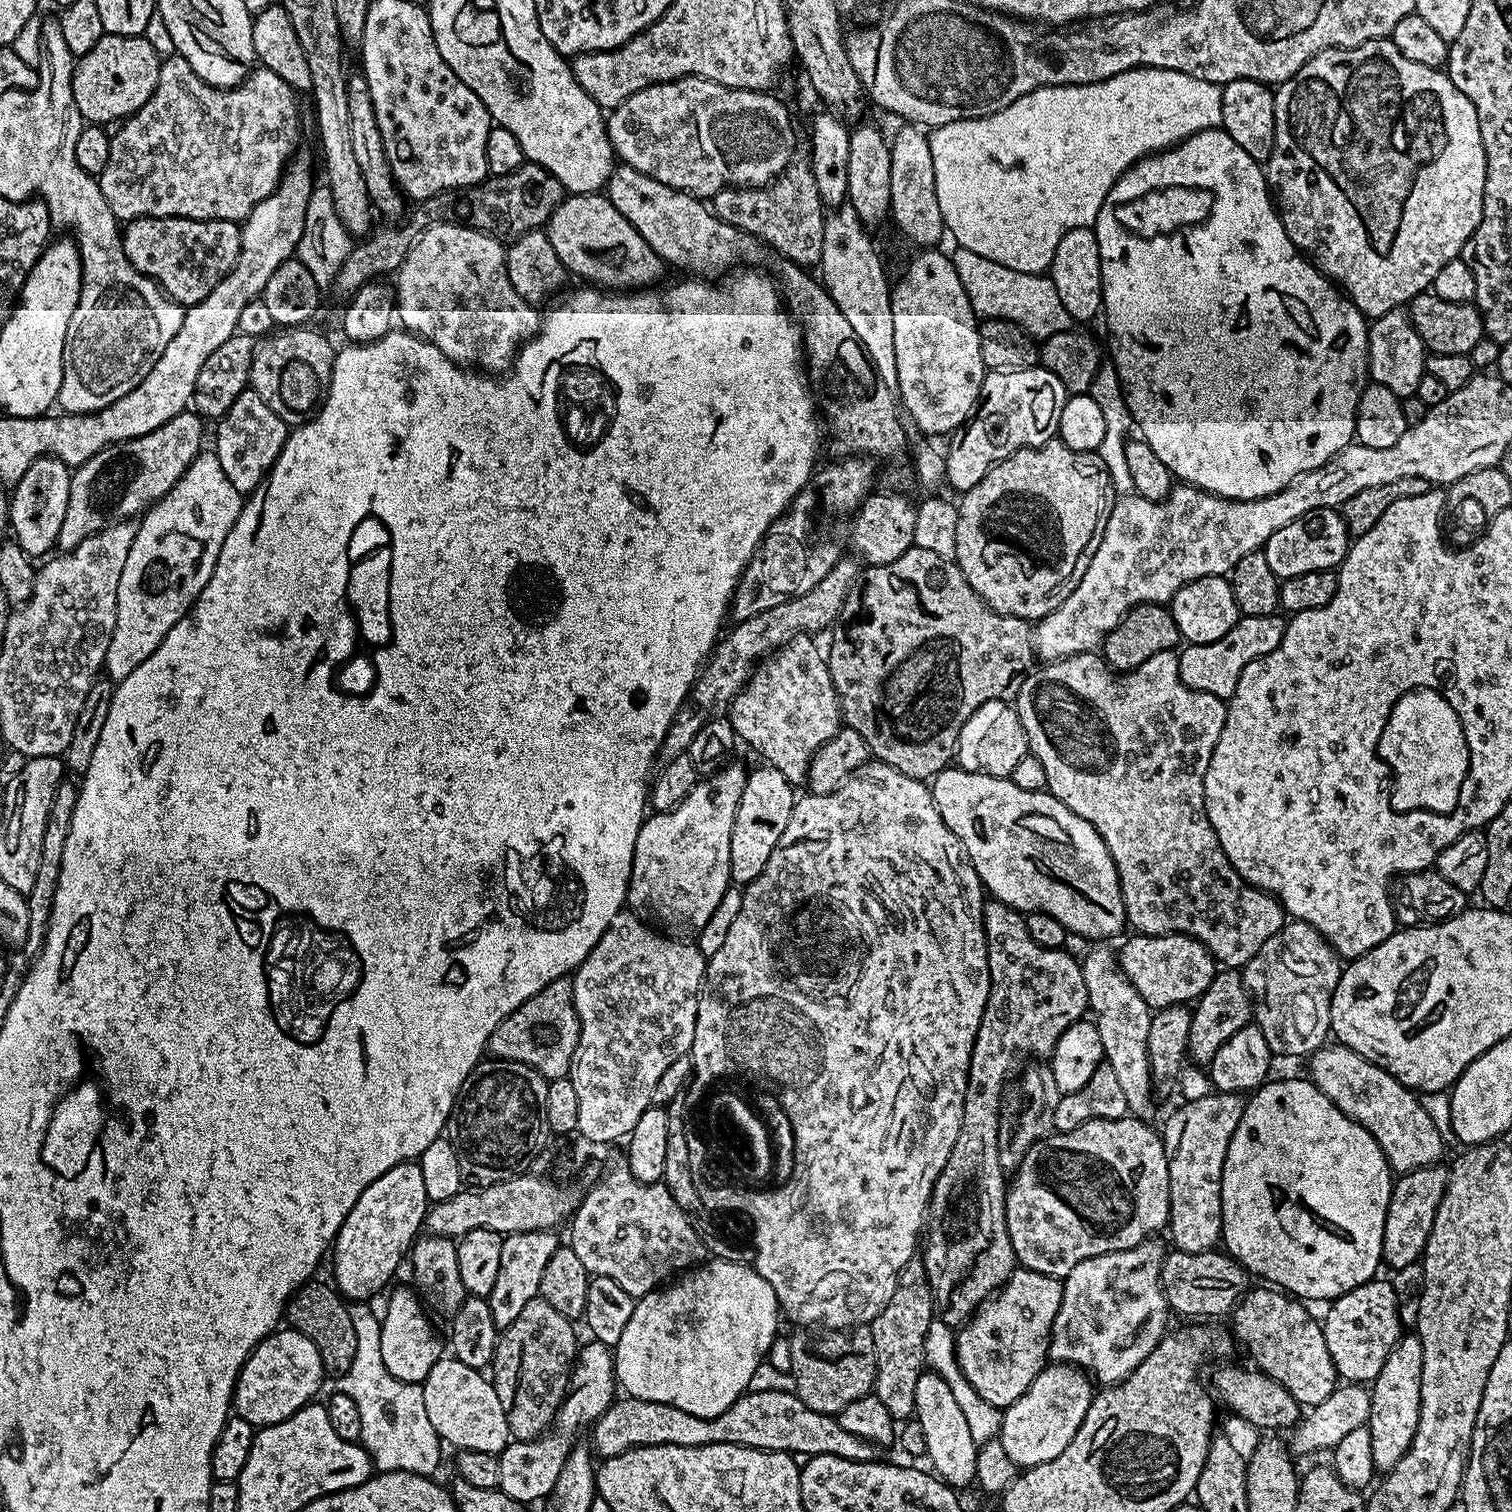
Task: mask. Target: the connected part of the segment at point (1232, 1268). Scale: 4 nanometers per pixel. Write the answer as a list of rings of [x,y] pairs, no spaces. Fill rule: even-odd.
[[[1220,1250],[1211,1252],[1169,1251],[1160,1264],[1160,1285],[1164,1301],[1173,1313],[1181,1312],[1188,1318],[1208,1318],[1231,1313],[1240,1297],[1249,1291],[1249,1273],[1245,1272],[1231,1256]]]

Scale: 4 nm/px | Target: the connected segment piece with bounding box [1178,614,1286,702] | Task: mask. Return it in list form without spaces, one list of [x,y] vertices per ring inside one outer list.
[[[1283,615],[1241,616],[1239,622],[1218,642],[1209,644],[1188,644],[1185,652],[1179,653],[1178,674],[1190,690],[1214,694],[1225,702],[1231,700],[1234,690],[1238,690],[1238,678],[1251,660],[1270,654],[1282,642],[1286,620]]]

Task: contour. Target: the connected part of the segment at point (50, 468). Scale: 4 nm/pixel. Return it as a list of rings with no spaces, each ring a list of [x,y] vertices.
[[[51,455],[35,460],[30,470],[26,470],[26,474],[22,474],[20,481],[11,489],[8,506],[10,532],[27,556],[44,558],[53,551],[52,547],[57,547],[62,518],[66,518],[71,481],[72,472],[68,465]]]

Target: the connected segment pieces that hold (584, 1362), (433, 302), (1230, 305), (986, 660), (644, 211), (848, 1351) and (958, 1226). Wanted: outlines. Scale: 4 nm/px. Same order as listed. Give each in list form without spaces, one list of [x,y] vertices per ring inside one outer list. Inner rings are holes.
[[[588,1342],[576,1354],[570,1381],[571,1392],[564,1397],[564,1405],[556,1415],[550,1431],[535,1440],[512,1440],[498,1453],[500,1458],[500,1491],[529,1506],[551,1496],[566,1458],[578,1443],[576,1428],[591,1426],[611,1406],[617,1395],[618,1384],[614,1371],[614,1356],[609,1345]],[[616,1392],[616,1393],[615,1393]]]
[[[436,224],[433,228],[427,228],[425,232],[416,237],[411,248],[408,249],[408,256],[402,262],[400,271],[395,273],[394,287],[396,290],[396,315],[399,323],[414,336],[420,336],[426,342],[438,346],[446,358],[450,358],[461,368],[479,370],[485,374],[503,374],[512,367],[516,353],[527,340],[531,340],[540,331],[541,313],[533,305],[528,304],[522,298],[518,298],[514,286],[510,286],[510,278],[506,274],[506,262],[504,261],[505,245],[494,236],[488,236],[476,228],[469,228],[467,224]]]
[[[1223,127],[1202,130],[1173,147],[1165,148],[1162,152],[1149,154],[1143,160],[1137,160],[1131,168],[1128,168],[1117,178],[1112,189],[1106,194],[1106,198],[1102,202],[1102,210],[1098,210],[1094,231],[1101,258],[1102,319],[1104,318],[1105,322],[1108,323],[1108,336],[1112,339],[1110,360],[1111,363],[1115,364],[1116,373],[1122,382],[1124,397],[1128,403],[1128,409],[1132,415],[1132,422],[1139,439],[1145,440],[1149,444],[1151,450],[1158,454],[1158,462],[1167,466],[1177,481],[1190,484],[1194,488],[1199,488],[1201,492],[1209,492],[1227,500],[1257,500],[1258,498],[1266,498],[1270,494],[1278,494],[1278,490],[1290,486],[1290,482],[1297,480],[1304,472],[1322,466],[1327,460],[1334,458],[1334,454],[1342,451],[1347,444],[1353,443],[1356,434],[1358,402],[1370,380],[1368,374],[1369,321],[1353,306],[1352,301],[1342,294],[1341,289],[1333,284],[1327,276],[1321,274],[1296,249],[1294,242],[1290,242],[1290,238],[1280,221],[1280,214],[1276,210],[1274,197],[1269,189],[1268,178],[1261,161],[1250,158],[1250,154],[1246,154],[1246,150],[1242,150],[1242,146],[1238,146],[1238,142],[1234,142],[1234,138],[1230,138],[1230,134],[1226,134]]]
[[[913,546],[906,550],[906,554],[902,554],[902,558],[894,558],[894,562],[865,567],[842,606],[840,619],[834,628],[836,637],[833,638],[832,645],[826,648],[830,678],[834,682],[836,697],[840,700],[840,714],[843,723],[850,730],[858,730],[858,734],[862,734],[869,753],[879,763],[888,764],[894,770],[915,780],[931,781],[932,777],[937,776],[942,769],[953,763],[956,739],[960,737],[962,726],[972,717],[974,710],[978,710],[980,704],[991,700],[1015,701],[1016,689],[1022,686],[1026,673],[1033,667],[1033,631],[1033,625],[1029,621],[995,612],[973,590],[970,582],[966,582],[962,570],[956,565],[955,560],[939,557],[931,550]]]
[[[613,167],[606,195],[610,202],[614,202],[614,210],[618,210],[618,214],[622,214],[622,218],[650,242],[650,250],[661,256],[665,265],[685,268],[688,271],[685,273],[700,278],[720,278],[743,265],[740,264],[743,260],[749,260],[752,266],[759,265],[756,263],[766,253],[761,241],[749,232],[719,220],[703,199],[674,190],[633,168]]]
[[[857,1326],[855,1328],[845,1328],[843,1330],[828,1330],[823,1334],[816,1334],[820,1336],[811,1336],[811,1331],[808,1330],[796,1330],[800,1332],[791,1333],[790,1336],[790,1362],[792,1363],[792,1371],[790,1373],[790,1379],[793,1380],[794,1391],[798,1399],[802,1402],[806,1402],[806,1406],[810,1406],[810,1410],[814,1410],[818,1414],[826,1414],[827,1416],[837,1416],[842,1410],[846,1410],[846,1406],[850,1406],[850,1402],[855,1402],[857,1398],[869,1395],[875,1389],[876,1386],[876,1355],[874,1354],[874,1338],[872,1337],[871,1327]]]
[[[989,899],[984,906],[984,933],[990,966],[990,994],[974,1038],[974,1050],[970,1054],[958,1142],[954,1142],[954,1150],[950,1150],[950,1158],[946,1158],[946,1166],[942,1166],[942,1174],[938,1174],[932,1187],[932,1196],[928,1199],[926,1235],[922,1240],[922,1259],[932,1291],[932,1307],[935,1315],[949,1326],[967,1322],[1018,1267],[1006,1226],[1006,1170],[1000,1165],[998,1150],[1000,1101],[1004,1099],[1006,1085],[1023,1069],[1029,1058],[1051,1057],[1058,1038],[1062,1038],[1064,1031],[1089,1011],[1081,961],[1077,957],[1075,960],[1064,948],[1038,946],[1038,942],[1030,938],[1030,930],[1026,930],[1024,916],[1015,908],[998,899]]]

